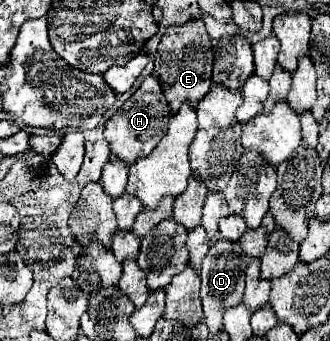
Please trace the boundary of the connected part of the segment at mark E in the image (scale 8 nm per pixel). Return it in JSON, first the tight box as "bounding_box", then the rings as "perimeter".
{"bounding_box":[153,19,217,111],"perimeter":[[[191,19],[179,27],[169,27],[163,33],[157,55],[153,59],[153,75],[161,81],[163,93],[173,111],[179,111],[183,103],[197,105],[203,95],[207,95],[211,87],[211,67],[215,65],[215,47],[217,43],[213,45],[213,39],[207,35],[205,23],[201,19]]]}

